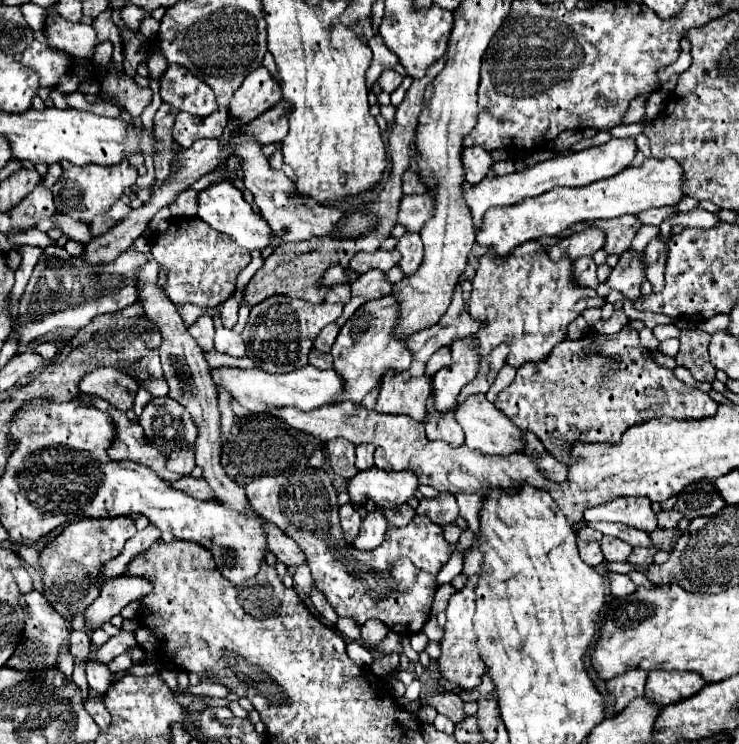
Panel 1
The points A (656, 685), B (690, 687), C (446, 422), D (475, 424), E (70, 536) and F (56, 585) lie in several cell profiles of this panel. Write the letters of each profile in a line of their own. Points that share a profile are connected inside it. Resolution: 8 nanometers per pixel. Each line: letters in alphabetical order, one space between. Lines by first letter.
A B
C
D
E F

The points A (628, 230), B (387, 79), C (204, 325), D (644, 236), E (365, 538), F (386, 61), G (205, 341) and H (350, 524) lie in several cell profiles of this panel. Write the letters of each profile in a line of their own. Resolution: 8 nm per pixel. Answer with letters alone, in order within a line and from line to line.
A
B
C G
D
E
F
H

